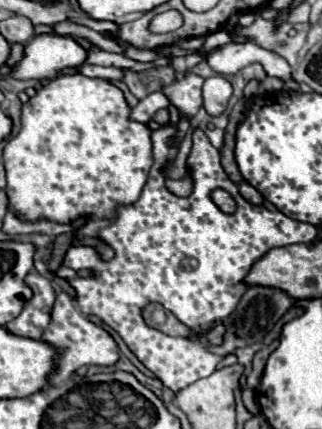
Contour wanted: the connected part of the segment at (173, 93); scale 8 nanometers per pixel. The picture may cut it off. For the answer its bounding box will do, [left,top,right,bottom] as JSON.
[162,74,204,120]

